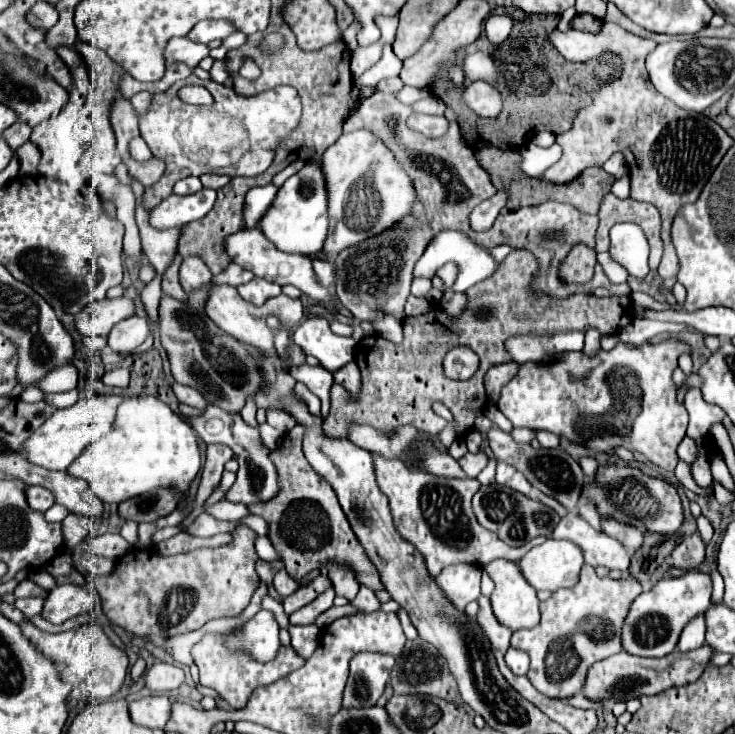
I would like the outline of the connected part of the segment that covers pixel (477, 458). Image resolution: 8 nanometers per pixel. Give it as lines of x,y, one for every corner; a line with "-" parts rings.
467,452
467,454
459,460
459,466
461,466
461,470
467,474
467,478
477,478
477,474
485,468
485,464
487,464
485,452
477,452
477,454

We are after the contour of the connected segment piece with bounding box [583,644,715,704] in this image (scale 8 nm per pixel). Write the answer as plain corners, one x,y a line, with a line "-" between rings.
703,644
701,648
691,650
691,652
673,650
673,654
667,654
665,658
641,658
641,656
633,656
627,652
619,652
619,654
613,654
609,658
597,662
597,666
589,668
587,684
585,684
583,692
593,700
605,700
607,704
611,704
611,702
637,698
637,694
639,696
657,694
657,692
663,692
673,686
685,686
685,684
697,682
701,678
701,674
709,666
713,654
715,654
715,650
707,644

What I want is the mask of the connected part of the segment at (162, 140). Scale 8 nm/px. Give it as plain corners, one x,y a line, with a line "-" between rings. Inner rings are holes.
189,76
181,82
175,82
167,92
153,96
153,110
149,110
149,114
145,114
145,118
141,118
139,122
141,138
151,148
153,156
167,164
163,178
151,188
145,188
143,206
155,208
161,200
173,194
173,182
183,180
187,176
201,176
207,172
227,176
257,176
265,172
273,160
277,140
287,136
289,130
297,126
299,116
301,100
297,90
293,90
291,86
273,88
257,96
241,96
233,88
209,80
199,80
197,76
-
191,84
207,88
213,94
215,104
189,106
181,102
177,92
181,90
181,86

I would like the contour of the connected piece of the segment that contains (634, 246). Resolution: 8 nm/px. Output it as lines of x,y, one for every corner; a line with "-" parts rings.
615,224
611,228
611,256
627,268
635,278
645,278
649,272
649,242
637,224

